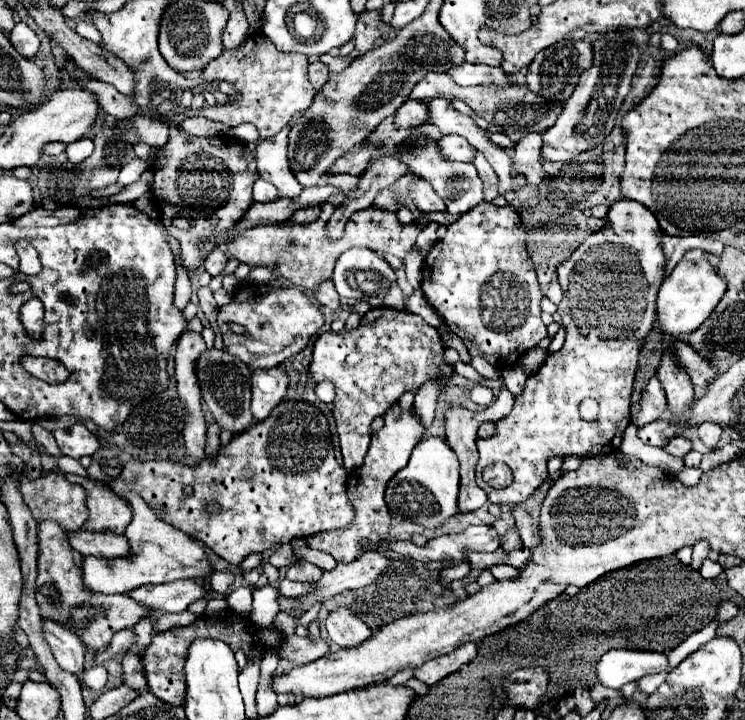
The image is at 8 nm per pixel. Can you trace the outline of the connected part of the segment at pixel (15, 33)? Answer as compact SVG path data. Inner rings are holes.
M18 22L12 28L12 32L8 34L8 40L16 48L16 52L26 56L26 58L32 58L38 52L38 46L40 46L40 40L38 40L36 32L28 24L24 24L24 22Z

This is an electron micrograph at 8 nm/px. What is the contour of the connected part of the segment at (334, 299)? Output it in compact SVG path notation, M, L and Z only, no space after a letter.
M324 280L316 288L314 296L316 296L318 304L322 304L322 306L328 306L332 310L338 310L340 308L340 296L338 296L338 292L336 292L336 288L334 288L334 284L330 280Z

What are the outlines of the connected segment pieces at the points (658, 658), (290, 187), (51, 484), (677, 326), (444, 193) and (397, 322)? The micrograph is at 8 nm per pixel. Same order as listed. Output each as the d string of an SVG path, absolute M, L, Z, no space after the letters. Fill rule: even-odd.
M611 649L598 662L596 674L600 684L620 690L628 682L636 682L642 676L658 674L668 668L668 658L662 652Z
M284 126L276 136L262 140L256 146L256 162L258 162L258 174L266 182L276 186L278 198L296 200L302 192L302 186L294 180L288 168L288 158L286 158L288 132L290 132L290 126Z
M49 472L35 480L22 476L20 478L19 490L26 500L26 504L32 508L32 514L38 522L42 520L56 520L64 530L76 530L89 518L89 510L86 506L86 491L79 485L70 483L63 475ZM46 492L46 494L42 494ZM44 496L44 498L42 498ZM54 496L54 498L50 498Z
M680 260L670 276L664 278L660 292L658 292L658 318L662 330L670 336L690 334L700 328L712 310L718 306L726 292L726 282L716 274L714 266L706 260Z
M406 138L402 144L398 144L398 152L400 152L400 162L404 162L412 174L428 180L434 188L434 192L446 202L446 210L454 216L464 214L468 210L472 210L476 204L484 202L484 192L482 192L482 180L476 174L474 164L466 164L466 162L452 162L446 160L436 146L436 140L428 138L426 144L418 144L418 138L414 138L414 142L410 138Z
M372 308L368 310L360 326L354 330L342 332L322 332L314 344L314 358L310 364L310 374L316 382L330 380L336 386L334 400L334 418L340 434L340 446L344 456L344 468L350 472L364 462L364 456L370 446L370 424L376 416L382 416L392 404L400 400L404 392L416 392L426 380L440 378L448 380L452 376L452 366L448 366L442 358L444 346L436 328L428 326L420 316L390 308Z

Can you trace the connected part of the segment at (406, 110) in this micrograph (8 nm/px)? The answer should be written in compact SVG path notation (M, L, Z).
M408 100L408 104L402 104L396 110L396 118L394 124L398 128L416 128L420 124L428 122L428 106L424 102L416 102L416 100Z

